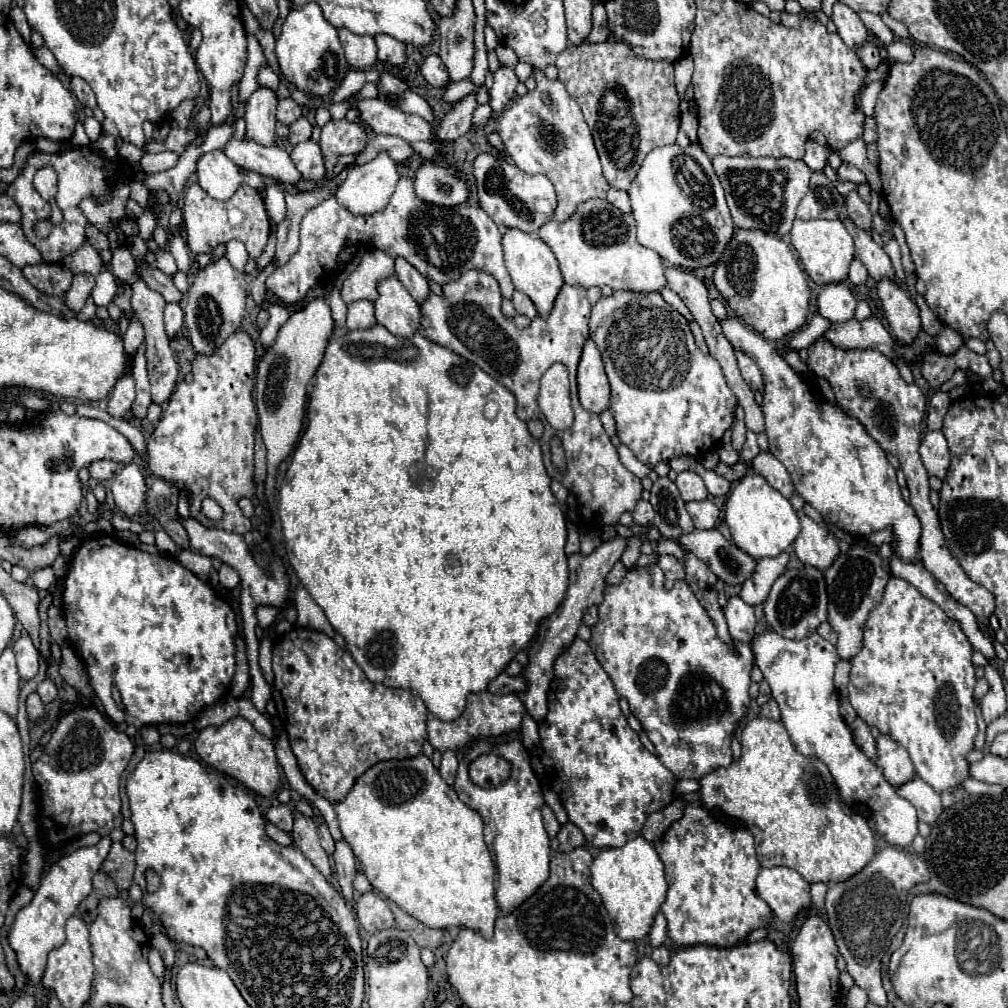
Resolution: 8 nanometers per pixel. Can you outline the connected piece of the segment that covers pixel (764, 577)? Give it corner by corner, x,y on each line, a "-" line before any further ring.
788,552
774,558
758,558
754,574
742,584
740,598
752,606
762,604
774,584
774,580
784,572
788,564

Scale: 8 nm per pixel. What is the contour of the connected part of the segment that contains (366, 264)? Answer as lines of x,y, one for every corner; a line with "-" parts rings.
366,250
360,266
344,280
342,300
346,304
356,300
376,300
376,284
388,276
394,276
394,258
382,250

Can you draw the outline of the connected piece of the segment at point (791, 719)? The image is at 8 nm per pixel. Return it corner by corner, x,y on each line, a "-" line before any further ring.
768,628
750,642
750,648
756,666
770,684
772,698
782,712
782,724
786,726
794,748
828,766
842,802
864,802
874,810
878,836
894,846
910,846
918,834
914,806
896,794
896,788
882,778
880,768
876,768
876,764
872,764
854,744
852,732
838,712
838,696
832,680
838,660
836,646
824,640
818,632
808,634
802,640
788,640

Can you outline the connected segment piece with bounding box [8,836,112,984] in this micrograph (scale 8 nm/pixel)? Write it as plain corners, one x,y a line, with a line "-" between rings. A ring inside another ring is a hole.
104,836
104,838
100,838
98,844
74,850
72,854
60,858
56,864
50,866
50,870
42,878
32,902
26,904
16,914
14,924
8,930
8,944
16,952
18,966
22,970
22,974
26,976
28,984
38,984
40,982
50,950
62,946
66,920
76,912
80,900
90,894
92,876
100,870
102,862
106,860
106,854
108,854
110,846
112,846
112,840
108,836

